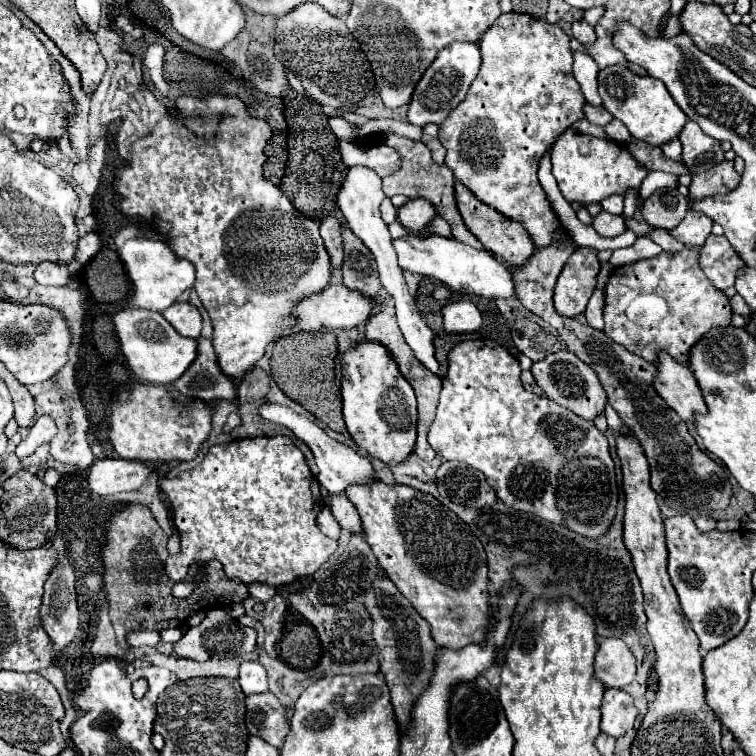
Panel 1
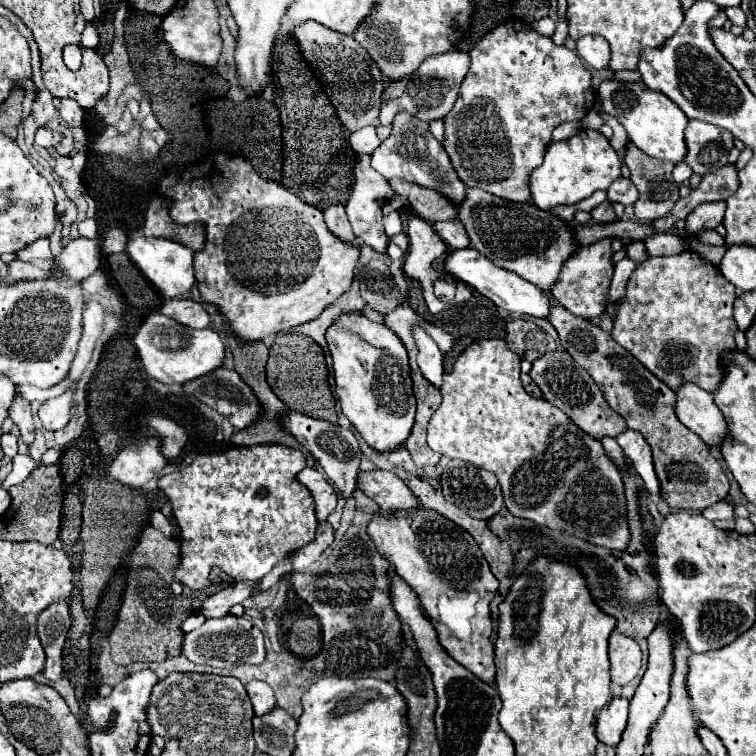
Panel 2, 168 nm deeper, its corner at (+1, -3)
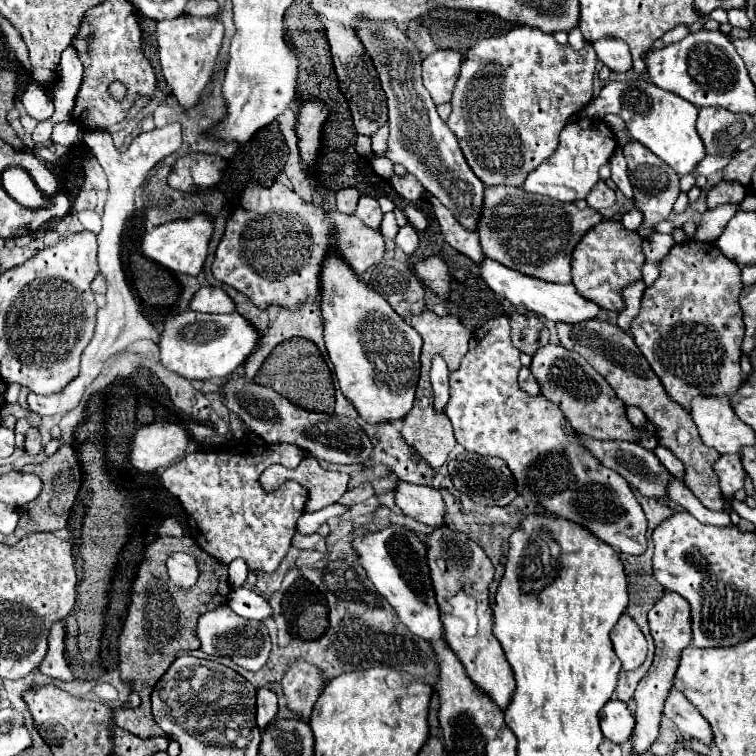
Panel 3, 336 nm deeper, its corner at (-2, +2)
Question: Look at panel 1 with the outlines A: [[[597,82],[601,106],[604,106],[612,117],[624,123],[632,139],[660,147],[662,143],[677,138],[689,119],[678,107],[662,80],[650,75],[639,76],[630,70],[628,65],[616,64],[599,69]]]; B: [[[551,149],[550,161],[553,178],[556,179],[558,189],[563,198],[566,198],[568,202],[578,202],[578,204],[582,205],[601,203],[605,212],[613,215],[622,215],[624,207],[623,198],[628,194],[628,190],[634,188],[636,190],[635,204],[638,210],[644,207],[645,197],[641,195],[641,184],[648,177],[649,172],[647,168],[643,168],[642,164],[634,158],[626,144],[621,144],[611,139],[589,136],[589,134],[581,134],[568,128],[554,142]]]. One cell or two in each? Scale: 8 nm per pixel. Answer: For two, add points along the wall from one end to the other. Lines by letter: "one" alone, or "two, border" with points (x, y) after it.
A: one
B: two, border (623, 197), (616, 194), (611, 195), (601, 203)

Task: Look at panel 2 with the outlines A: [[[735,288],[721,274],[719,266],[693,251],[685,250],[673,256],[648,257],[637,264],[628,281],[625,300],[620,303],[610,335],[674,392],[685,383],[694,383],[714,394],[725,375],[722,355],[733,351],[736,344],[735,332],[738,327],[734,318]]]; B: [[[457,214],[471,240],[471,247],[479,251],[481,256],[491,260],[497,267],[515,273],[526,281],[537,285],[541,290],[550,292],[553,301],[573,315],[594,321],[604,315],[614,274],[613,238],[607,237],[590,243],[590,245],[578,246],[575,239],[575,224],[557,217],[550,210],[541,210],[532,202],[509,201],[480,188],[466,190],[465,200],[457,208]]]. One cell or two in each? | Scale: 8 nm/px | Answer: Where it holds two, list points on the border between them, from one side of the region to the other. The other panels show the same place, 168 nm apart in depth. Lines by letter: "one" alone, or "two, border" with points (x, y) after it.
A: one
B: two, border (578, 246), (564, 261), (550, 292)

